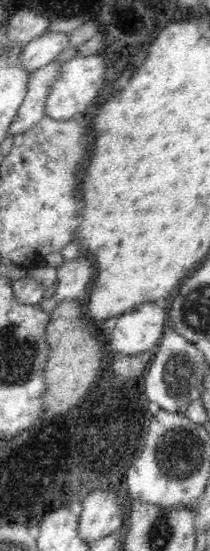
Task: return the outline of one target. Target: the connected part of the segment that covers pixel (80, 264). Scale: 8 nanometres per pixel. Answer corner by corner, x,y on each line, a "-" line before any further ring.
80,256
64,261
57,267
56,290
53,298
58,301
83,299
92,285
95,264

